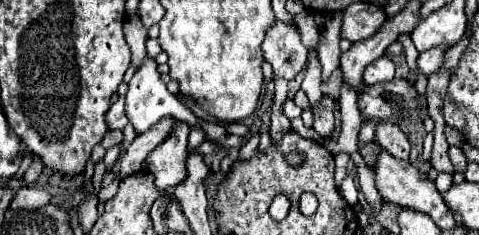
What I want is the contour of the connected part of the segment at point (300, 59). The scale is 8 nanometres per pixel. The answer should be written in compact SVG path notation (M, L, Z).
M279 19L269 27L263 41L265 61L271 63L277 77L291 81L307 61L307 49L301 43L301 35L295 25L287 25Z

